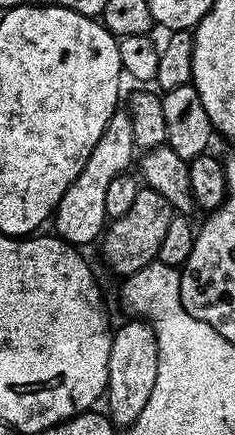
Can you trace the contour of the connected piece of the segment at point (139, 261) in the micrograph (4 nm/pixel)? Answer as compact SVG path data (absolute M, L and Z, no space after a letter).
M140 187L137 191L137 199L129 207L129 211L125 211L125 215L114 218L102 234L101 246L103 245L103 257L107 260L108 267L113 272L120 273L120 278L126 279L141 271L150 261L156 260L172 216L173 210L165 195Z

